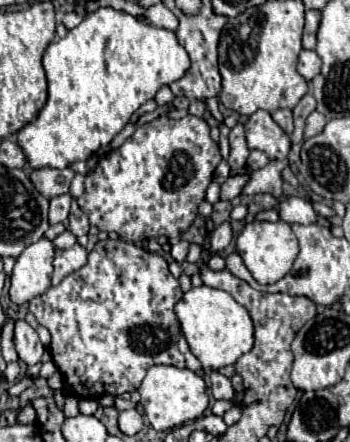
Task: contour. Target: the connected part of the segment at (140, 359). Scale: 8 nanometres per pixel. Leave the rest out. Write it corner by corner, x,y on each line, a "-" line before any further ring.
122,239
98,241
88,253
88,263
80,271
68,275
60,285
30,301
30,311
34,313
36,321
52,335
50,353
64,377
64,393
94,401
98,401
102,395
116,397
126,391
132,393
140,387
148,367
152,365
186,367
198,373
200,361
192,355
174,313
174,305
182,295
184,291
180,289
178,279
174,279
168,271
164,257
148,253

